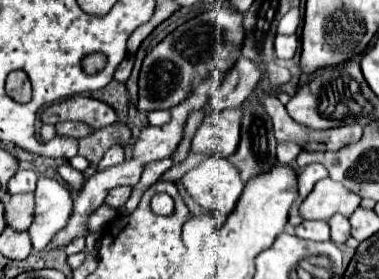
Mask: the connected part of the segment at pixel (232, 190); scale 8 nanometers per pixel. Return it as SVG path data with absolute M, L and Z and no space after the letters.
M208 155L198 167L182 177L182 183L200 207L214 211L220 221L232 213L244 189L238 169L220 155Z

